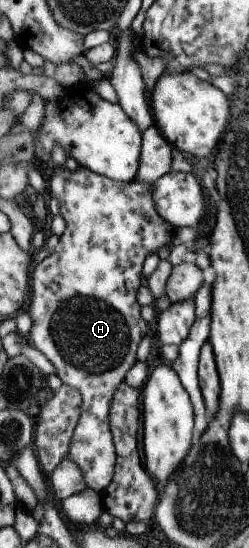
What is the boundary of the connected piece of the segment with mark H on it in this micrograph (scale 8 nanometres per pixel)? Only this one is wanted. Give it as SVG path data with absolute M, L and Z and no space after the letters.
M78 165L73 173L65 167L58 167L48 176L46 194L46 199L57 199L58 212L65 228L50 256L31 266L27 290L30 298L26 300L23 311L28 314L32 324L24 338L52 364L55 375L63 384L78 390L81 414L67 445L67 458L82 472L86 487L102 494L110 483L115 462L108 421L110 400L126 372L135 364L138 344L146 333L147 324L142 321L136 302L142 264L147 256L156 254L159 248L171 246L174 226L164 222L154 210L152 184L136 178L114 181L94 174L84 166Z

